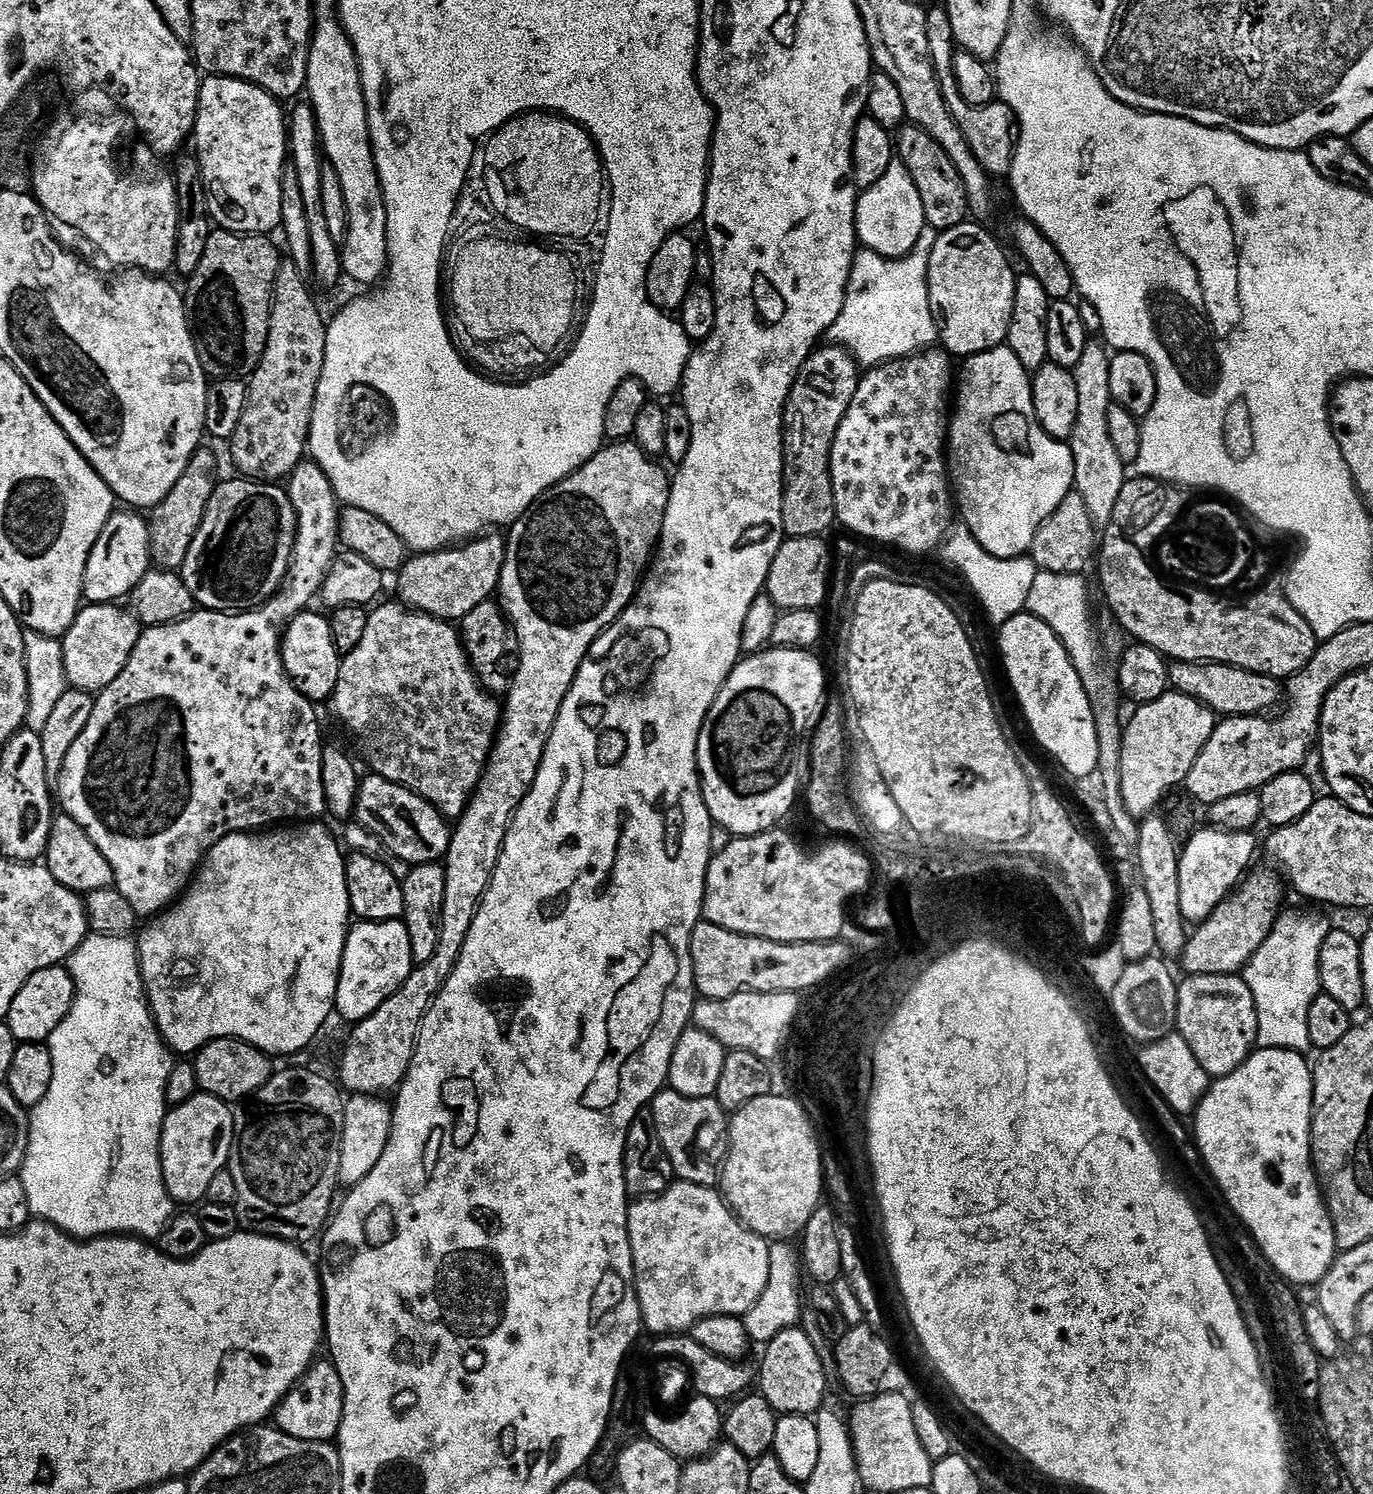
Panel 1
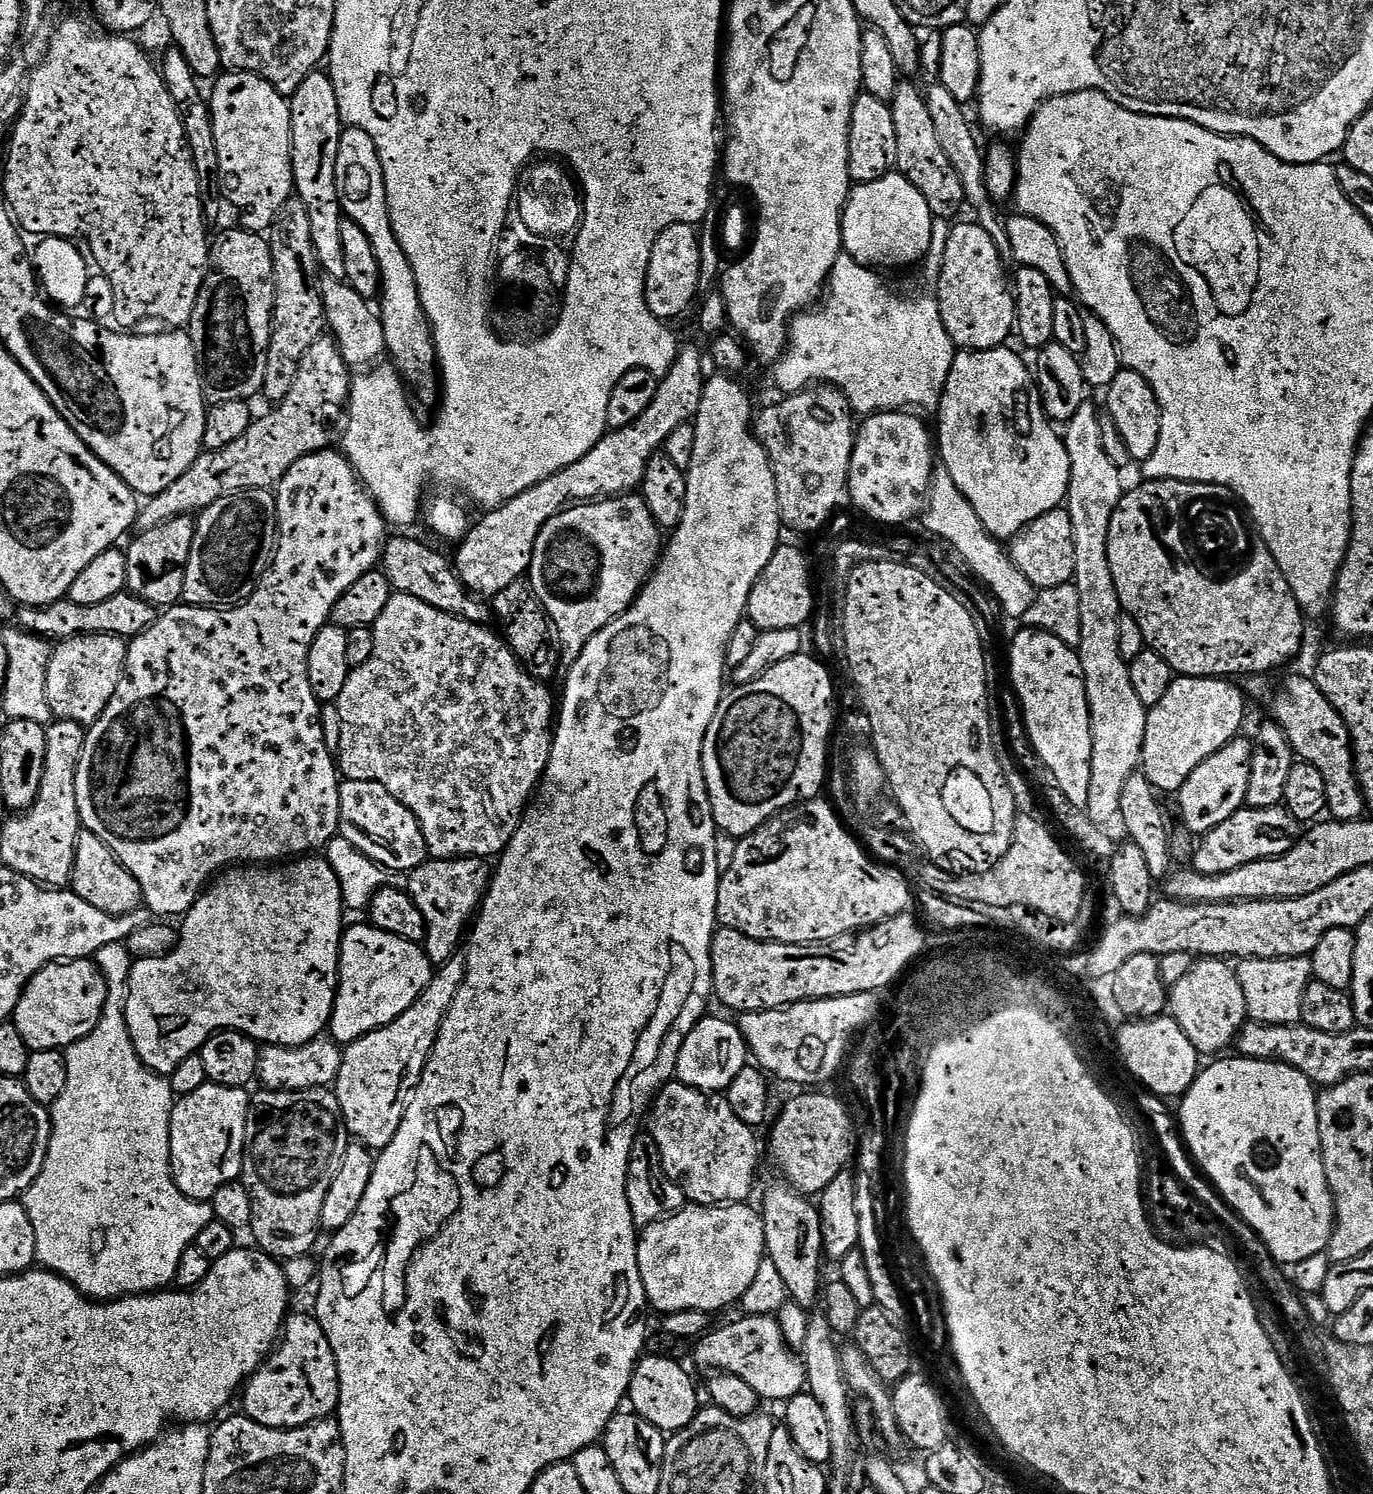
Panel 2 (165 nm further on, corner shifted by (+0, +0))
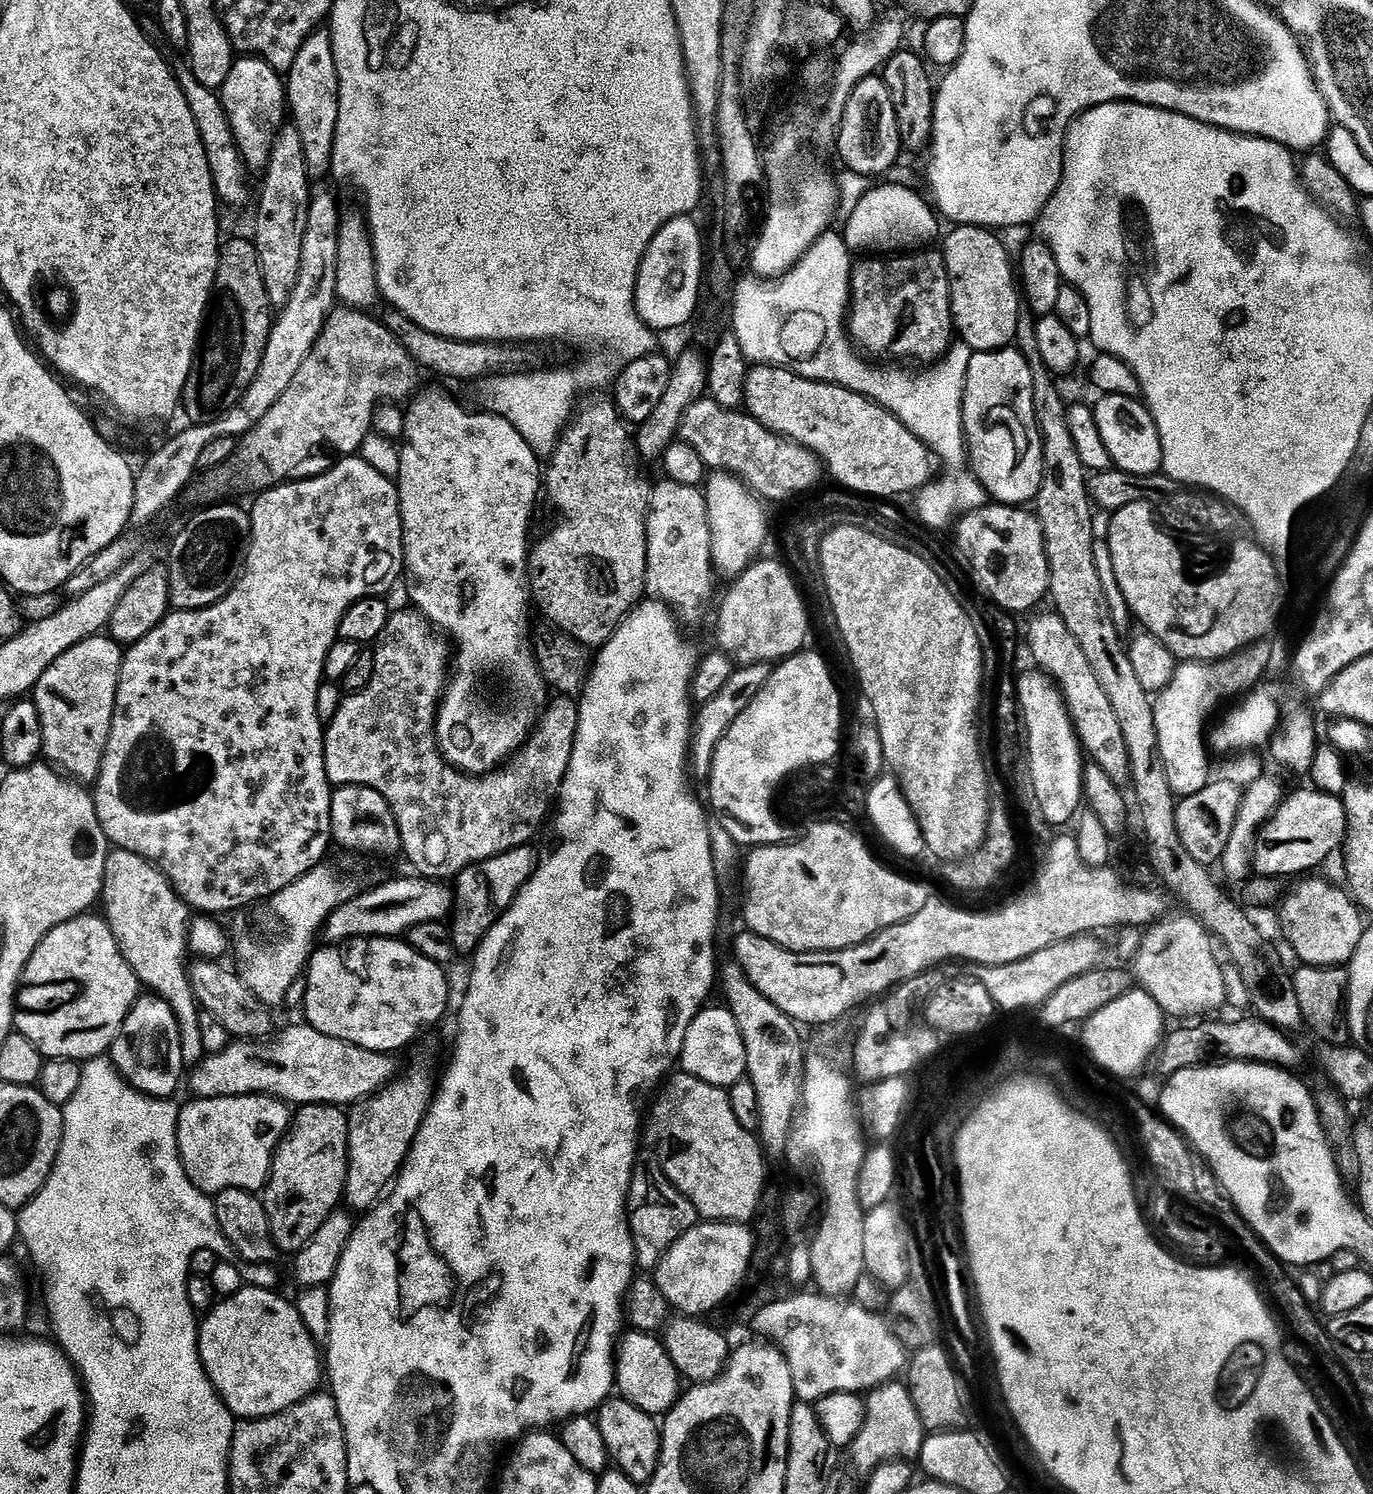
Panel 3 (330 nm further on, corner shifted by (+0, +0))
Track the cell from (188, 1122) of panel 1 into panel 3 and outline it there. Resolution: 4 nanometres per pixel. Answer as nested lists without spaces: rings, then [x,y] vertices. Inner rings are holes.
[[[263,1094],[219,1096],[209,1100],[192,1098],[189,1101],[188,1105],[180,1108],[176,1137],[190,1182],[194,1182],[198,1190],[209,1194],[224,1192],[227,1188],[245,1188],[247,1192],[259,1193],[268,1183],[268,1175],[272,1173],[272,1155],[292,1123],[293,1113],[289,1105],[274,1096]]]

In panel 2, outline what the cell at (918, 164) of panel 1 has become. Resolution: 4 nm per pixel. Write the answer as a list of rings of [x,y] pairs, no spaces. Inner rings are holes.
[[[901,79],[890,101],[894,114],[894,134],[898,137],[895,171],[907,178],[918,194],[922,194],[922,198],[926,198],[926,206],[930,206],[933,217],[952,216],[966,204],[962,182],[938,142],[938,134],[934,131],[934,122],[930,119],[930,110],[921,89],[916,89],[912,83],[911,79]]]

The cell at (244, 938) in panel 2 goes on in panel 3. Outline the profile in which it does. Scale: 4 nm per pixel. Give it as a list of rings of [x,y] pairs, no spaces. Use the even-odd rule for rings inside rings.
[[[155,994],[141,995],[124,1023],[124,1031],[110,1049],[110,1059],[133,1088],[157,1098],[175,1097],[176,1083],[186,1072],[182,1062],[180,1023],[167,1001]]]

